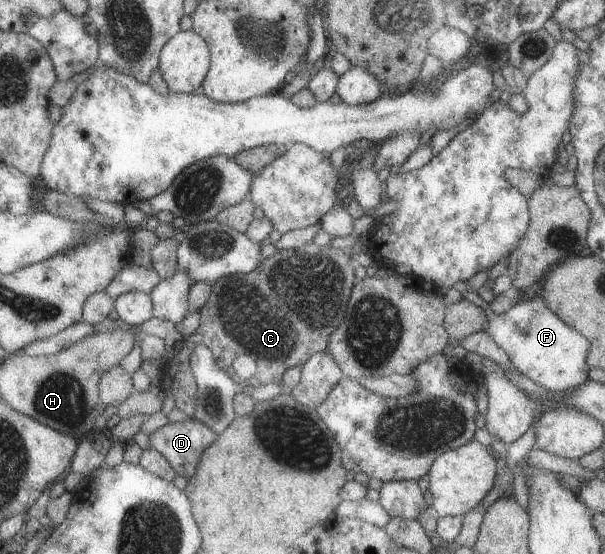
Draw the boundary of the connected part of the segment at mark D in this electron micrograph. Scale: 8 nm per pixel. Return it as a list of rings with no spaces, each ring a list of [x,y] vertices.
[[[197,420],[170,422],[148,436],[149,445],[169,462],[176,475],[188,480],[197,471],[197,464],[205,448],[216,435]]]

